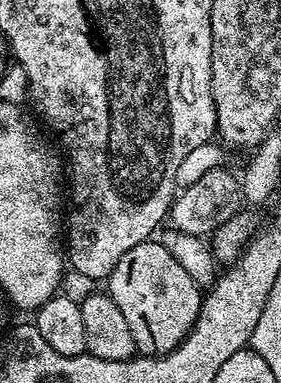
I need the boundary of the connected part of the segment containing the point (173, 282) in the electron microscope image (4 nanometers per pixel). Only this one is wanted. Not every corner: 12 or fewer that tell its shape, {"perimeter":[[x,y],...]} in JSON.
{"perimeter":[[159,240],[109,279],[143,356],[187,339],[201,287]]}

